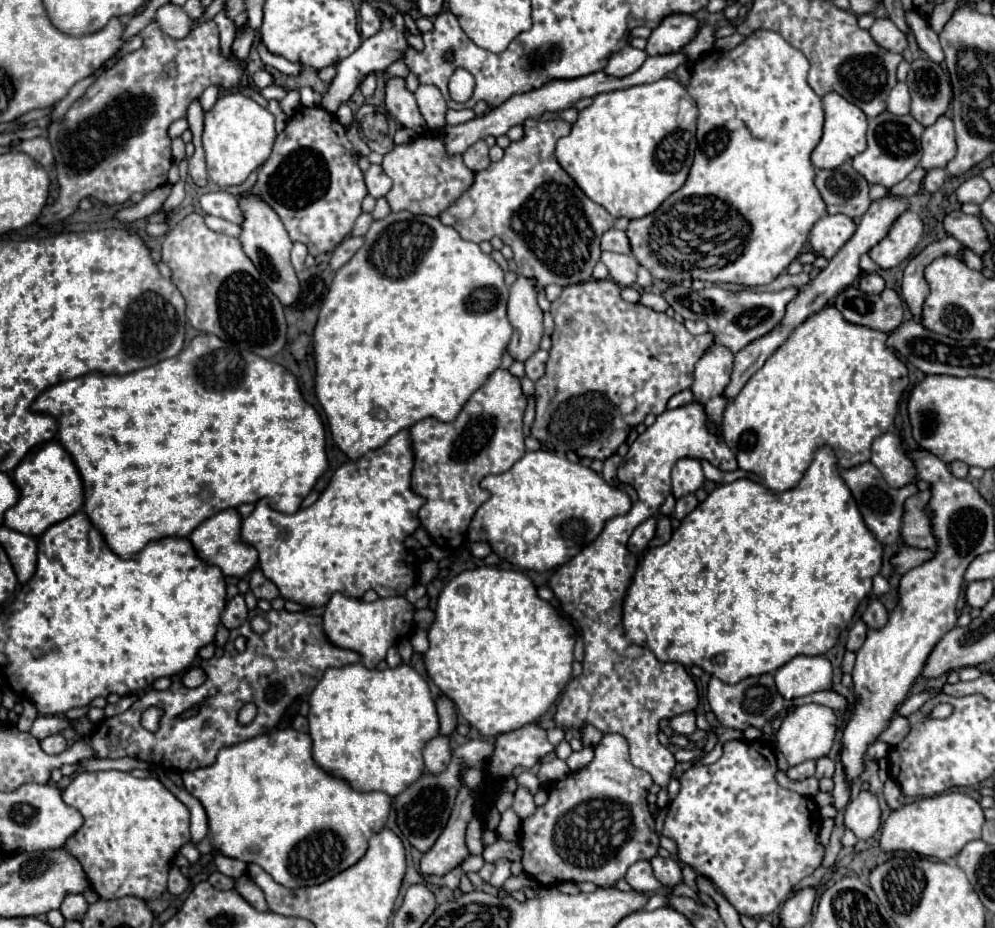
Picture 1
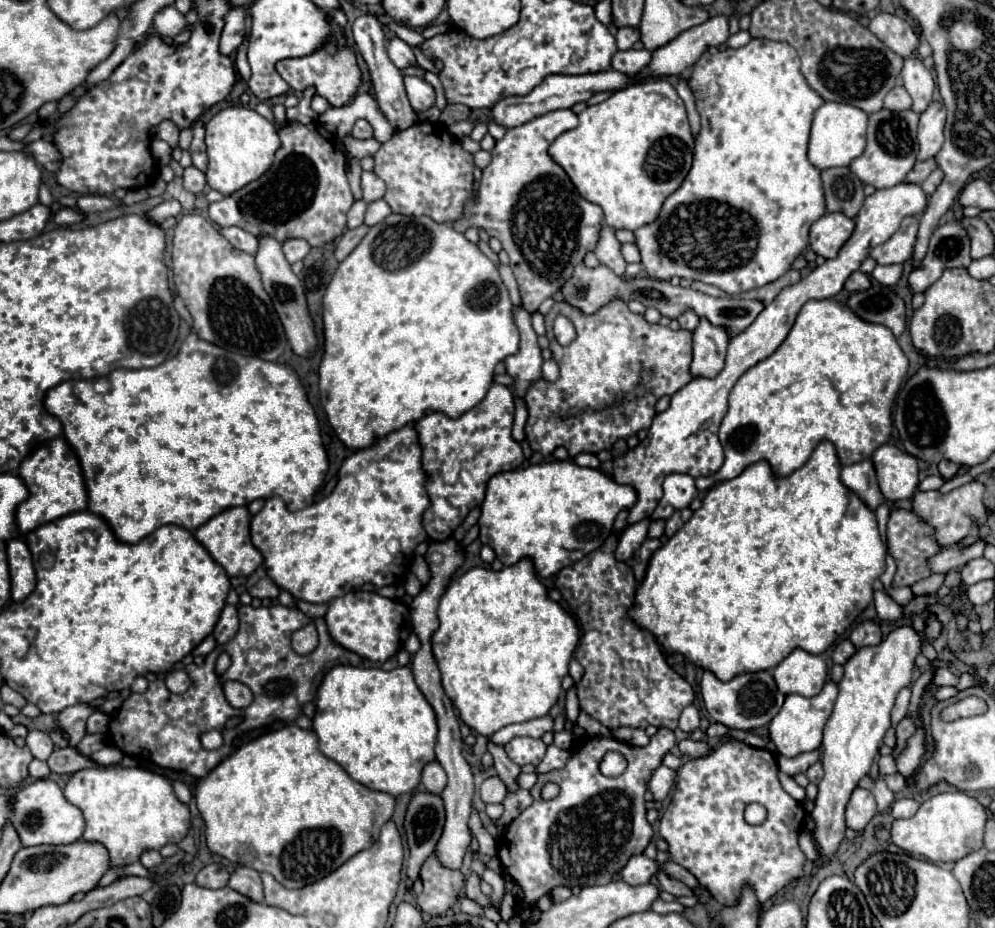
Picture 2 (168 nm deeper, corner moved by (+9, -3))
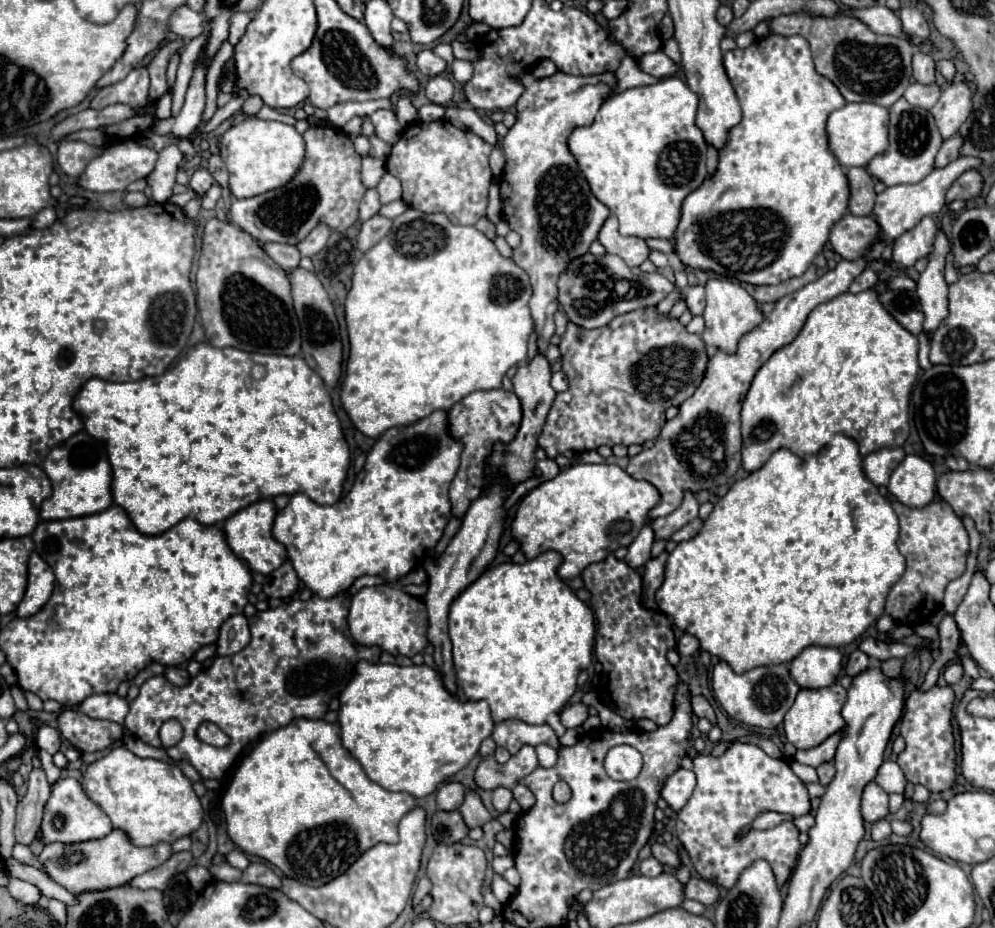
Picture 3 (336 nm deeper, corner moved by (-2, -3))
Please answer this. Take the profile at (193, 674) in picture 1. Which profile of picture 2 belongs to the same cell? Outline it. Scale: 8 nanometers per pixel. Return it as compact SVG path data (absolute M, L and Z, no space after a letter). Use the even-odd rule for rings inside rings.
M171 670L167 676L165 676L165 686L175 692L175 694L183 694L187 688L189 688L191 680L189 676L185 674L185 670Z

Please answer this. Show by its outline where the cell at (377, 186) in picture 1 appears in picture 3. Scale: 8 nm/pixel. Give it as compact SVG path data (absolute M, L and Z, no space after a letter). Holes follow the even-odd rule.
M386 172L386 174L380 178L376 190L378 190L378 194L380 194L380 202L382 202L382 204L388 204L388 202L392 202L392 200L398 200L400 194L402 194L400 180L394 178L394 176L390 176L390 172Z

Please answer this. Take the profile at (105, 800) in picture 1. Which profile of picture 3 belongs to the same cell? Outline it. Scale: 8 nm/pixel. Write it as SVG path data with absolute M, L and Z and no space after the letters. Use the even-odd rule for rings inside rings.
M124 746L92 762L80 784L86 796L108 814L112 826L126 832L134 846L172 842L194 834L202 824L200 798L194 794L192 782L180 768L152 758L138 758Z

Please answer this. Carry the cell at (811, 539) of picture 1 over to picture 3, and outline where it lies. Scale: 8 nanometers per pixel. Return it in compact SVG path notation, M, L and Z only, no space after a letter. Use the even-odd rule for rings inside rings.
M836 434L830 440L830 444L826 444L820 450L820 454L814 454L814 456L796 456L790 450L782 448L782 450L776 450L760 470L734 482L732 488L726 492L726 496L714 504L714 510L704 520L704 526L700 528L700 532L692 540L680 542L670 552L668 562L666 562L664 582L662 582L662 594L658 588L656 604L660 608L660 600L662 600L660 610L666 616L670 616L672 622L682 632L696 636L702 650L706 650L708 654L718 656L720 660L730 664L730 668L736 674L748 672L750 668L758 668L758 666L786 664L786 662L794 660L794 656L798 656L798 652L802 652L802 648L806 648L806 646L842 648L842 646L854 642L856 638L860 638L866 632L866 628L872 622L876 622L884 614L886 596L888 596L892 584L902 576L902 572L906 568L904 556L896 548L896 538L898 538L898 516L892 510L892 506L888 504L888 500L882 498L878 488L864 476L862 456L858 454L858 444L852 438L848 438L844 434Z

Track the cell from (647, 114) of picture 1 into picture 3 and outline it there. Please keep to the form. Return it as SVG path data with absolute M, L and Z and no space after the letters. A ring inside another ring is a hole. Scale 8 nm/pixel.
M666 76L652 86L624 90L608 98L590 126L576 128L568 138L568 148L576 158L592 194L618 218L622 236L672 238L680 220L682 200L708 176L706 140L696 126L698 96L676 76Z

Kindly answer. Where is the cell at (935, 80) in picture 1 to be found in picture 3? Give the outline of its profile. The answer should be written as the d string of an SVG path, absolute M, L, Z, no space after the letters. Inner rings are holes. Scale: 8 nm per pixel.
M916 50L912 64L914 64L914 78L916 78L916 82L920 82L920 84L934 84L936 82L934 60L928 54Z

